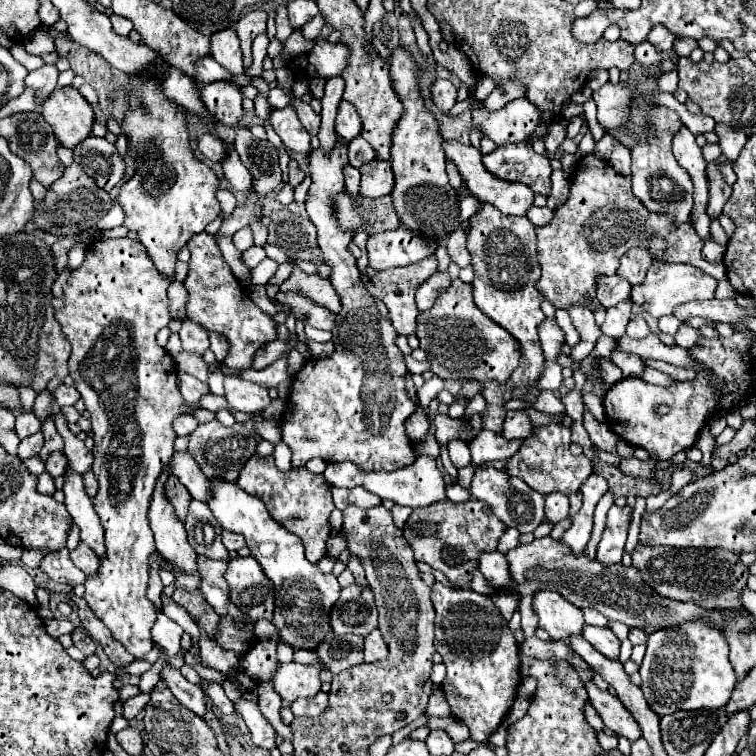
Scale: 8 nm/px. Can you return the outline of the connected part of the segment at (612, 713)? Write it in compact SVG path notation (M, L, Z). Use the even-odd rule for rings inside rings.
M592 681L586 685L586 691L588 691L588 697L590 697L592 705L600 713L600 717L602 717L602 721L608 729L616 731L616 735L626 737L630 743L636 741L642 735L642 731L636 725L632 713L620 703L618 697L610 695L608 691L600 691Z

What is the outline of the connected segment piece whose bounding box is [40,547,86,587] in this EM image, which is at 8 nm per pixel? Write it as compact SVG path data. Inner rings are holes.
M58 549L54 553L48 553L42 563L40 563L40 569L52 579L52 581L58 581L58 583L66 583L66 585L80 585L86 581L86 575L70 561L68 557L68 549Z

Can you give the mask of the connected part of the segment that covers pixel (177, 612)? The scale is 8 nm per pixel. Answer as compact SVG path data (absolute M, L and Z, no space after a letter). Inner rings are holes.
M162 593L160 599L162 599L162 603L164 603L164 609L162 609L162 611L164 611L172 621L176 621L186 633L192 635L192 653L198 653L198 651L200 651L200 649L198 649L198 637L200 637L198 625L190 619L190 615L188 615L184 609L178 609L178 605L174 605L174 601L172 601L170 597L166 597L166 595Z

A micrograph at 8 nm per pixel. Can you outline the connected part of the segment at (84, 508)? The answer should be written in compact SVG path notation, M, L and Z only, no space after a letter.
M70 467L66 469L66 509L74 523L80 527L80 539L102 559L106 557L106 545L104 545L104 531L100 525L100 519L92 507L90 497L84 491L82 475L72 471Z

